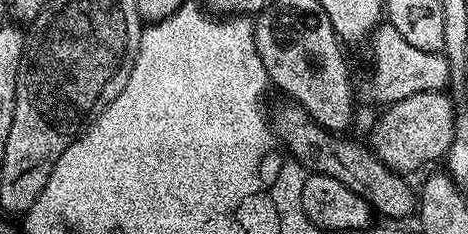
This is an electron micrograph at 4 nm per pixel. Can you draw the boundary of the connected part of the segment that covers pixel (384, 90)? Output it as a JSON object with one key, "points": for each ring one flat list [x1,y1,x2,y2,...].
{"points":[[381,25,372,32,372,95,383,105,391,105,414,93,444,91,452,78,447,55,438,51,414,49,391,25]]}

